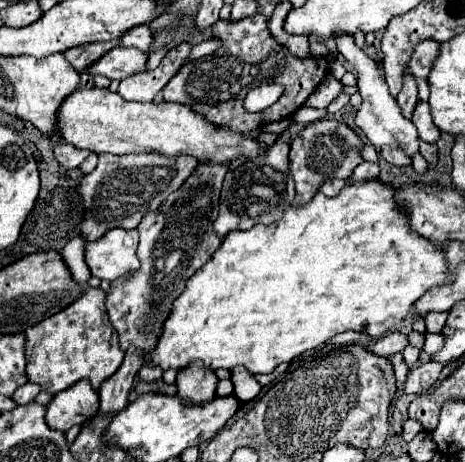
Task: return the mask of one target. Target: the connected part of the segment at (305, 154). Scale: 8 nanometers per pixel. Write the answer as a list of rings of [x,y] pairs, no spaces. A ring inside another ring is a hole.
[[[317,120],[301,130],[301,134],[291,142],[291,174],[295,180],[295,204],[307,204],[321,188],[323,182],[333,178],[347,178],[363,162],[361,158],[361,138],[343,122],[337,120]]]

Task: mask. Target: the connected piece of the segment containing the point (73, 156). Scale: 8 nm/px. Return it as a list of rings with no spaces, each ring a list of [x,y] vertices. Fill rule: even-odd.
[[[57,142],[53,150],[55,150],[57,162],[59,162],[63,168],[77,168],[77,166],[91,154],[91,152],[87,152],[87,150],[73,148],[71,144],[65,144],[65,142]]]

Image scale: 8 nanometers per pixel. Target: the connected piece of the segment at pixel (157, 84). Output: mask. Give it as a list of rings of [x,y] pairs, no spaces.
[[[179,44],[175,50],[171,50],[161,64],[155,70],[141,72],[137,76],[129,76],[119,84],[119,94],[125,100],[139,100],[139,102],[151,102],[157,98],[157,94],[167,86],[167,82],[177,74],[183,60],[187,58],[191,46]]]

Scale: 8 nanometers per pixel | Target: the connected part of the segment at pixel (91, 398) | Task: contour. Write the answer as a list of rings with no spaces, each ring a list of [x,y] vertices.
[[[79,380],[71,388],[53,396],[47,406],[45,420],[49,428],[67,432],[75,424],[85,424],[99,412],[99,392],[87,384],[87,380]]]

